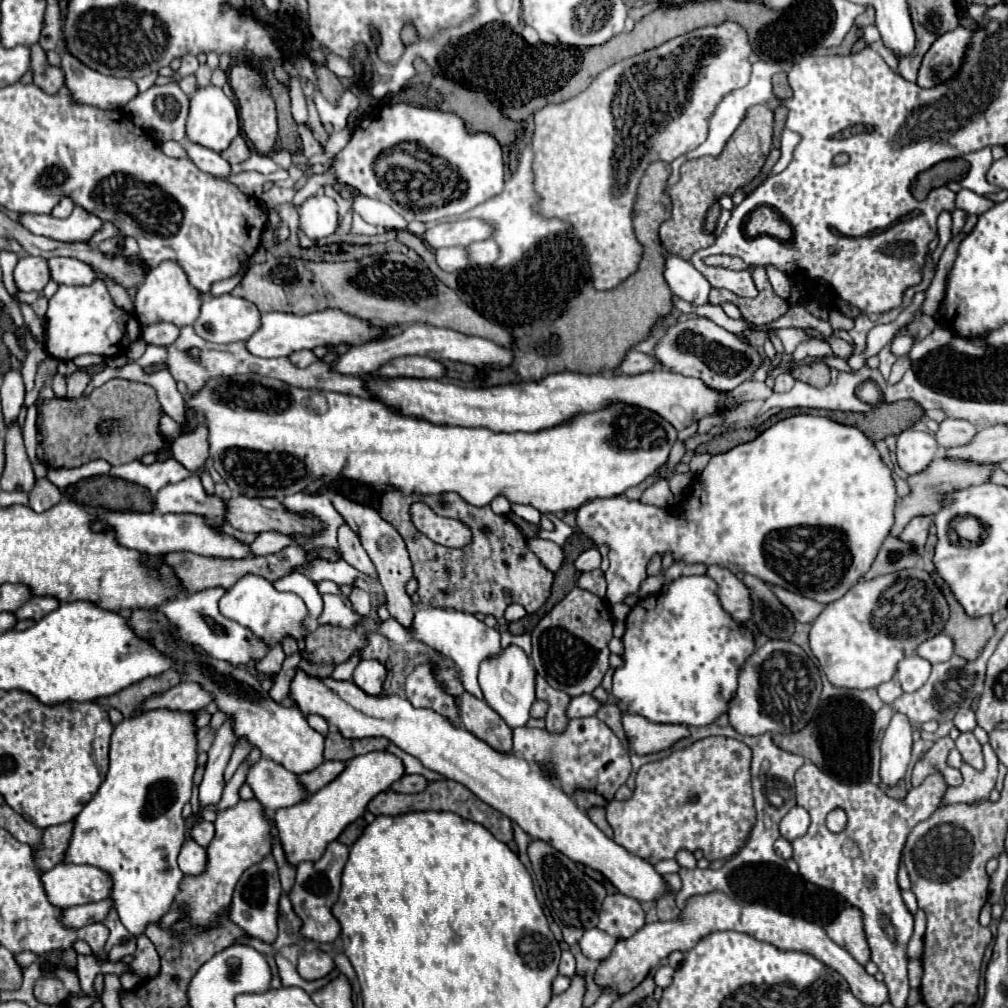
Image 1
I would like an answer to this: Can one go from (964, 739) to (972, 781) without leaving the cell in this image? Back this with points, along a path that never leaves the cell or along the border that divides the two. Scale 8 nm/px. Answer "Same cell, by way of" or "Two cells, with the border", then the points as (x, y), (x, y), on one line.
Two cells, with the border (964, 764), (969, 764), (971, 767), (974, 767), (977, 771), (982, 771), (985, 768), (984, 753), (982, 750), (982, 746)

